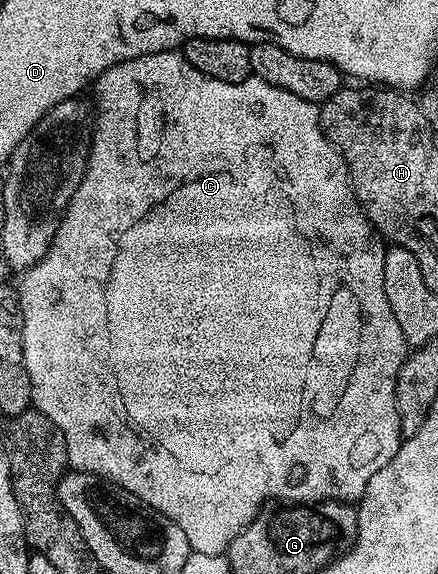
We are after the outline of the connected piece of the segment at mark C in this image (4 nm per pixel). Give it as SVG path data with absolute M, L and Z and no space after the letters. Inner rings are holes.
M165 50L124 60L105 70L96 80L97 86L98 110L96 106L86 174L68 204L66 214L54 237L54 243L50 245L50 251L21 275L22 287L19 285L16 290L18 305L22 311L22 347L30 350L26 371L30 377L32 406L44 416L48 416L48 420L52 420L56 428L60 428L66 441L67 463L85 474L97 474L99 478L113 482L115 486L123 486L131 498L137 498L139 502L151 506L156 512L168 516L168 520L172 520L172 524L176 524L176 528L180 528L180 532L188 536L191 551L196 554L226 554L232 540L240 536L243 525L271 500L281 500L286 504L313 504L327 500L353 503L361 498L368 488L368 480L372 480L372 476L376 476L376 472L380 472L380 468L384 468L384 464L388 464L388 460L396 456L404 438L394 401L396 380L400 368L406 362L408 347L404 332L400 332L396 316L392 316L388 296L384 296L384 256L387 247L362 210L361 202L354 195L354 185L350 183L350 170L342 159L342 153L326 139L319 107L300 96L292 96L292 92L284 92L284 88L276 88L253 76L245 78L243 82L225 82L204 76L204 72L192 68L192 64L188 64L185 56L178 50ZM106 266L118 266L114 270L114 282L111 276L106 274Z

